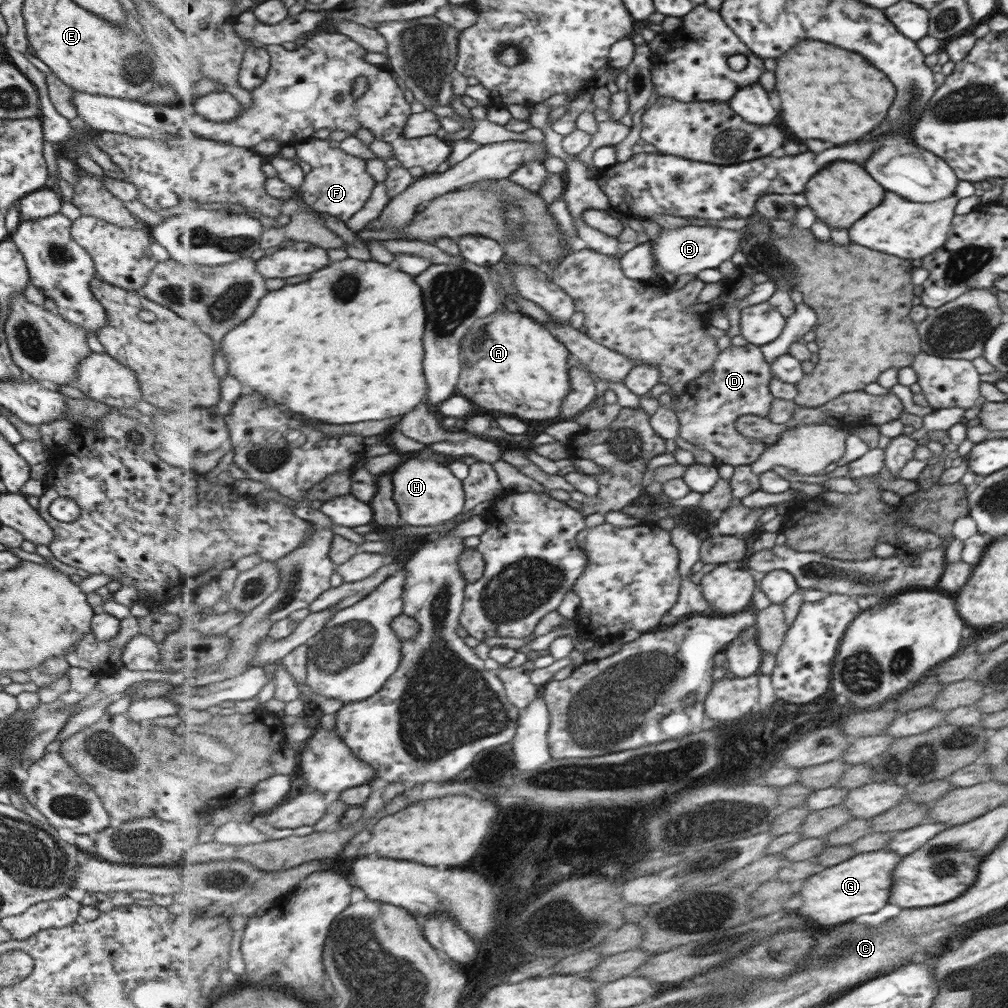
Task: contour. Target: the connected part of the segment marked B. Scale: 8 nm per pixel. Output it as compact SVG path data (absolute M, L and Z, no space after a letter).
M713 224L704 226L686 225L679 228L662 228L659 238L652 243L654 257L656 258L656 276L662 279L667 272L677 276L692 274L695 276L705 268L717 268L723 262L731 260L733 254L740 251L741 240L745 234L742 230L729 230L715 227Z

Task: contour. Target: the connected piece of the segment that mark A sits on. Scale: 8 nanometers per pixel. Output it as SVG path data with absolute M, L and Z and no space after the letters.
M505 309L477 322L461 341L462 369L457 394L495 413L525 420L559 420L562 404L570 394L570 361L567 345L553 332L525 313Z

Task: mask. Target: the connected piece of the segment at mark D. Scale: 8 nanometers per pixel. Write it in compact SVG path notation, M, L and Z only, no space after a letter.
M757 345L731 346L721 351L714 367L691 383L687 392L681 394L678 405L674 408L680 420L680 437L701 449L712 452L721 463L730 464L734 468L753 464L766 451L766 441L739 432L737 422L743 415L768 418L776 399L770 389L771 379L771 367L764 362L761 348Z

